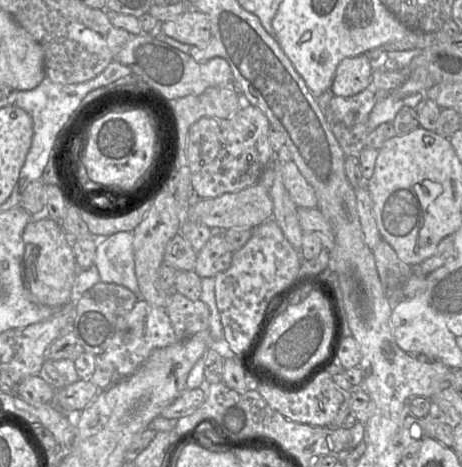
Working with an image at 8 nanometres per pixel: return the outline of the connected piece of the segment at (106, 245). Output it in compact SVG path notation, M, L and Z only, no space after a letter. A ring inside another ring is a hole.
M118 232L100 239L96 247L94 266L98 269L100 281L128 288L141 298L135 274L133 233Z

